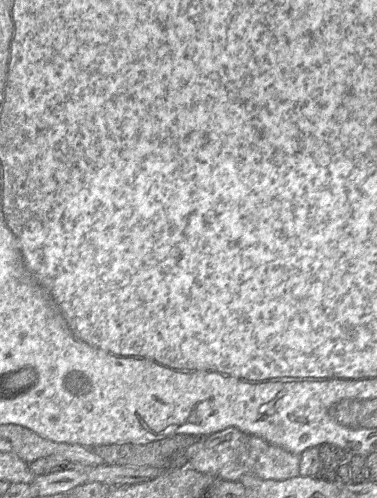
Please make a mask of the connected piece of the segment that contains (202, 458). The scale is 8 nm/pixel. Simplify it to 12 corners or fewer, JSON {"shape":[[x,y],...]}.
{"shape":[[228,427],[187,449],[219,479],[300,476],[300,455]]}

